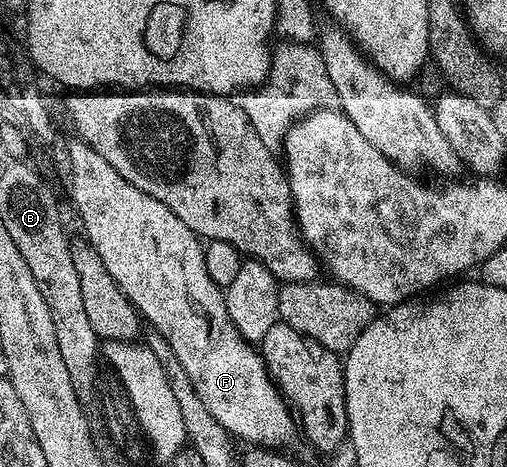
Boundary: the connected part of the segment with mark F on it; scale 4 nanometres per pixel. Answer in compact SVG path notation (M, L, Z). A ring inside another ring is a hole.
M72 137L68 138L66 142L67 159L65 167L67 171L68 169L71 170L71 199L75 202L75 211L79 214L80 221L83 222L82 234L93 245L93 249L97 249L97 257L101 257L101 261L105 261L105 269L109 269L113 281L117 281L117 285L125 293L125 297L139 312L140 316L150 326L155 327L156 331L161 333L161 337L165 337L165 341L169 341L173 353L177 353L182 367L185 368L185 373L189 373L189 381L193 381L193 389L197 389L197 397L201 397L205 409L209 409L209 413L213 413L213 417L217 417L217 421L227 430L228 435L236 440L244 439L245 442L251 443L247 445L254 445L259 449L287 449L283 447L289 446L294 441L295 435L297 439L296 416L287 400L284 399L283 392L279 390L275 380L267 371L262 354L252 344L248 343L243 338L243 334L233 325L233 321L229 317L224 292L213 281L213 277L209 277L209 269L205 269L204 244L199 236L195 235L193 229L189 229L189 225L185 225L185 221L181 221L181 217L174 215L164 203L149 197L149 193L141 193L141 189L129 185L129 181L125 181L125 177L121 177L121 173L117 173L117 169L113 169L113 165L109 165L109 161L105 161L105 157L101 157L101 153L97 153L97 149L93 149L84 139Z

